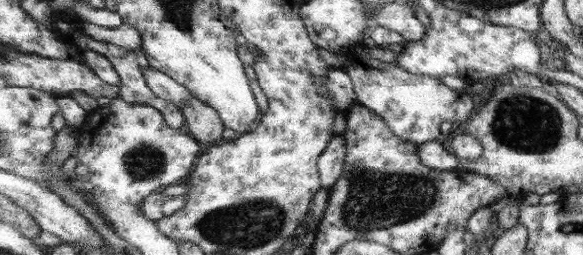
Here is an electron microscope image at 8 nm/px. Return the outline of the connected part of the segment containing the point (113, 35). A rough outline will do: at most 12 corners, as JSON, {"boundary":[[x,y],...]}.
{"boundary":[[83,21],[82,31],[94,40],[135,50],[140,66],[149,64],[141,48],[142,35],[126,22],[120,28],[104,28]]}

